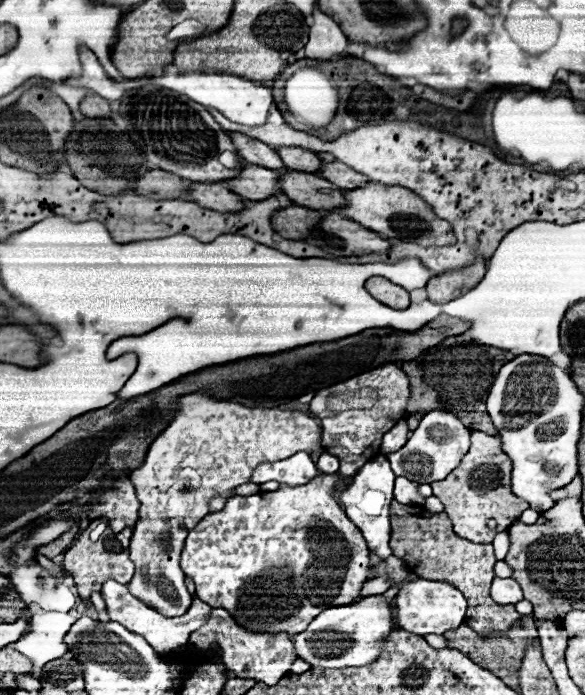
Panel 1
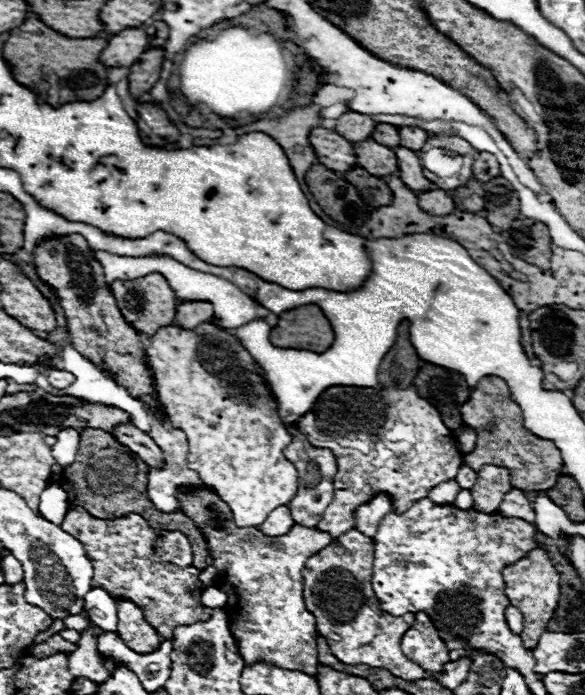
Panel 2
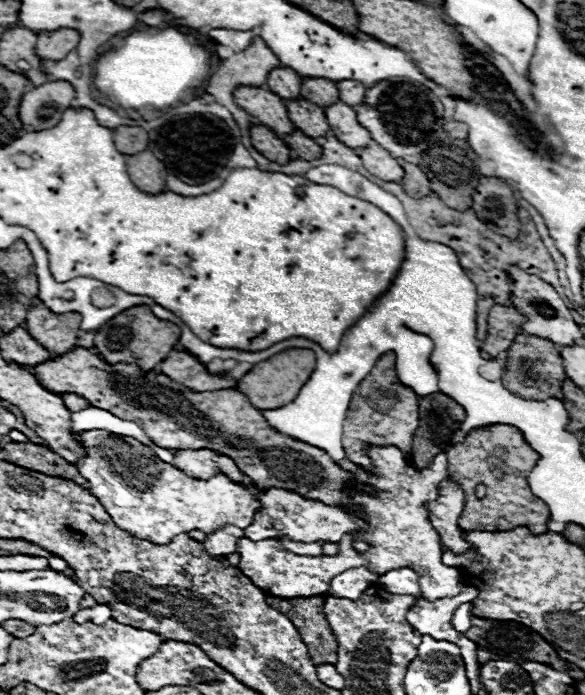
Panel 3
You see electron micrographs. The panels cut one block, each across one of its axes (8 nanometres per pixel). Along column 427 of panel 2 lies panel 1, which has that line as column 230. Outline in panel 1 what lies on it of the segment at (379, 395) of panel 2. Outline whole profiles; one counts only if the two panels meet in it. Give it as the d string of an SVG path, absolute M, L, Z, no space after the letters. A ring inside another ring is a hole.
M194 392L186 394L178 400L178 410L172 422L164 432L150 444L146 452L146 460L140 468L130 474L134 482L136 496L140 500L138 522L134 526L134 534L130 538L130 560L136 564L134 578L130 580L130 592L140 598L144 604L156 608L166 616L184 614L190 608L192 594L186 590L184 572L180 570L180 552L182 544L190 530L210 514L208 502L218 496L230 496L236 486L250 482L252 470L264 462L276 462L288 458L296 452L316 454L322 452L322 426L318 420L302 410L280 410L280 408L248 408L238 402L222 402L216 400L210 392Z

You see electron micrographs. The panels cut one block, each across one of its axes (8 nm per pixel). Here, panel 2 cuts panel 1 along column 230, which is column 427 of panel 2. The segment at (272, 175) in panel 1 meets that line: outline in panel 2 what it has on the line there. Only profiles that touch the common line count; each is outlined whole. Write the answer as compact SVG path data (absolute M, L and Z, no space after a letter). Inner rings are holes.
M398 146L398 148L394 148L394 152L396 152L396 158L398 158L398 166L400 166L400 178L410 190L414 190L414 192L428 192L428 190L438 188L434 182L430 182L422 174L420 158L412 150Z

